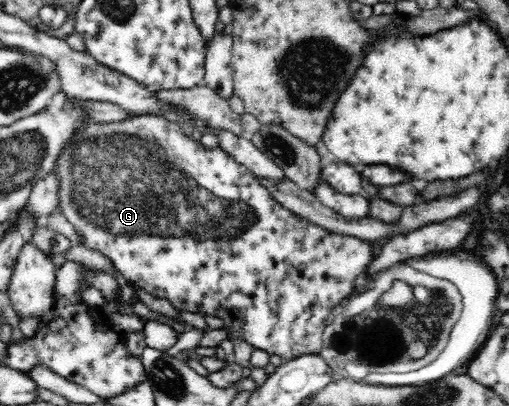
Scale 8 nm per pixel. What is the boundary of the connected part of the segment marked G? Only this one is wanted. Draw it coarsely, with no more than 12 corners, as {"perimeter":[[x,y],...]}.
{"perimeter":[[148,114],[58,157],[84,247],[284,361],[378,254]]}

